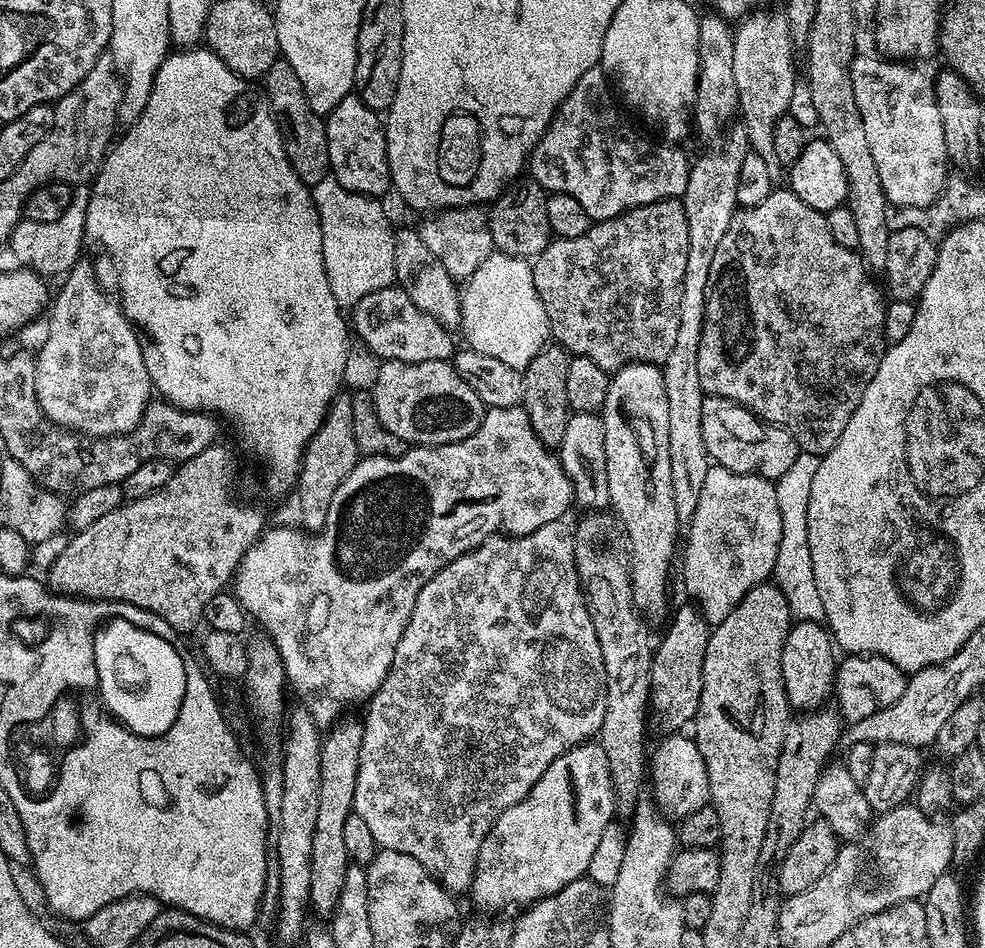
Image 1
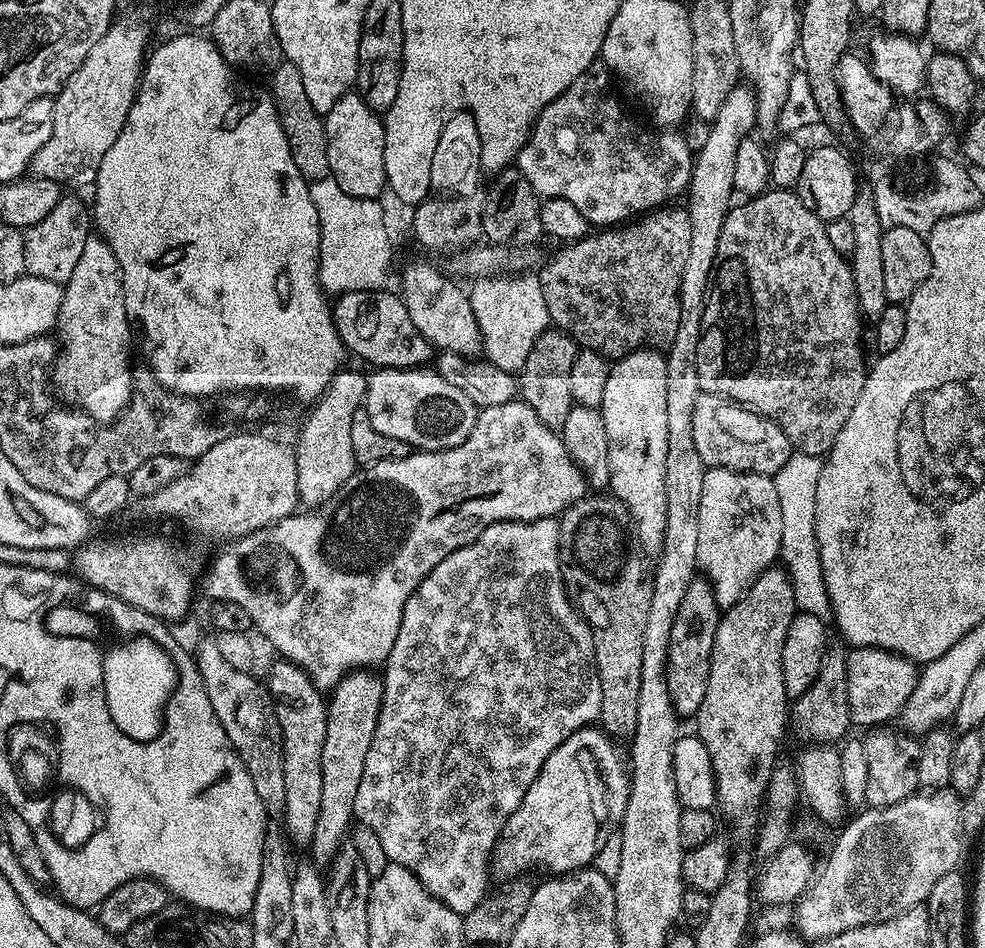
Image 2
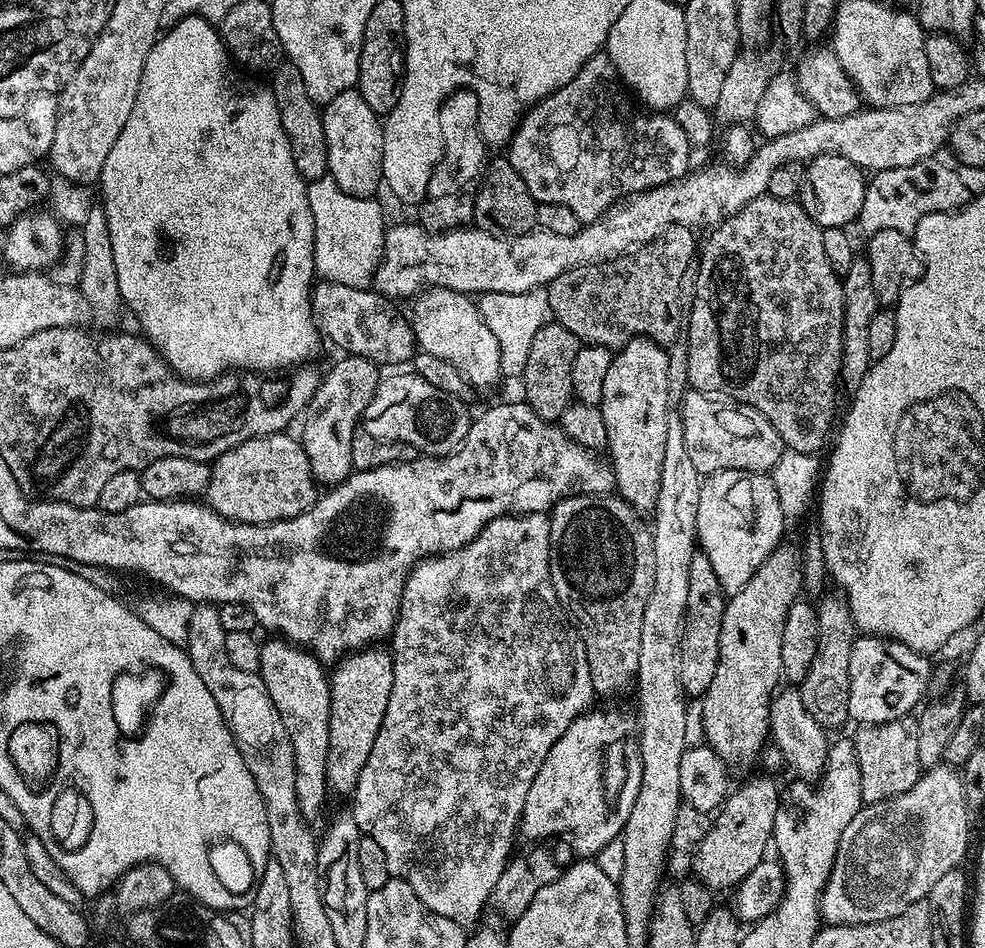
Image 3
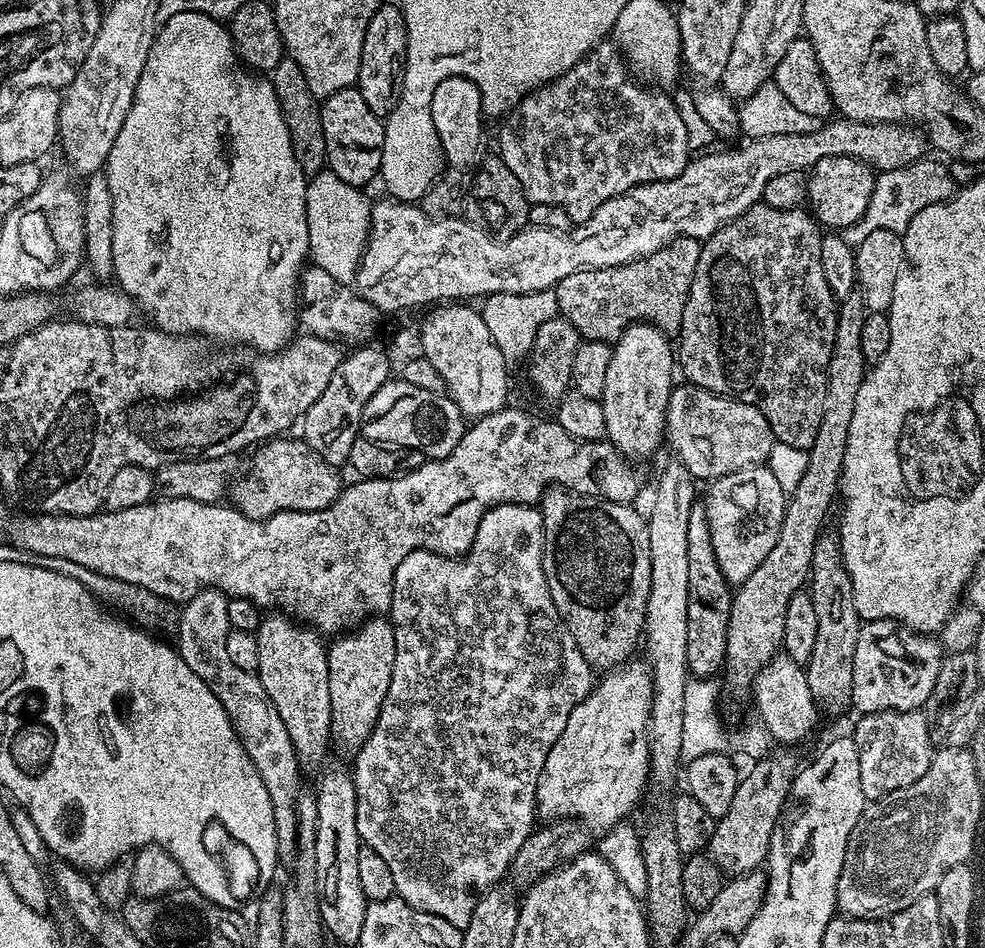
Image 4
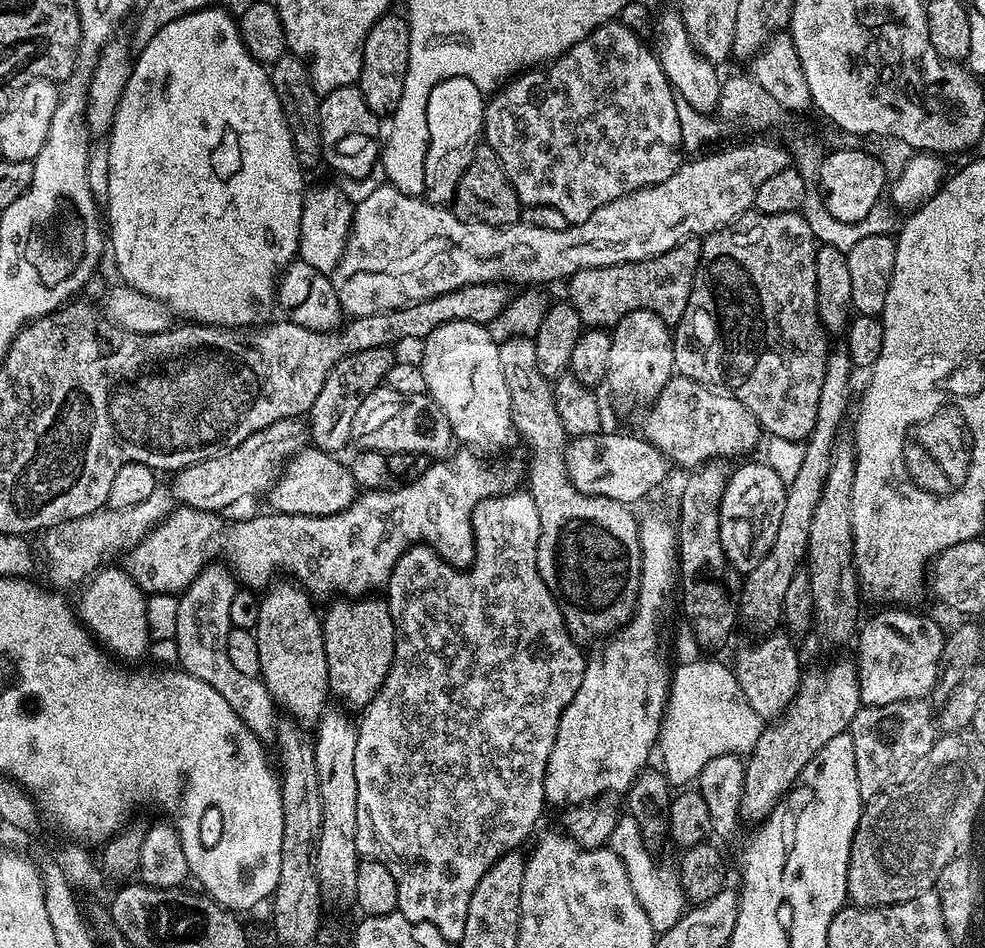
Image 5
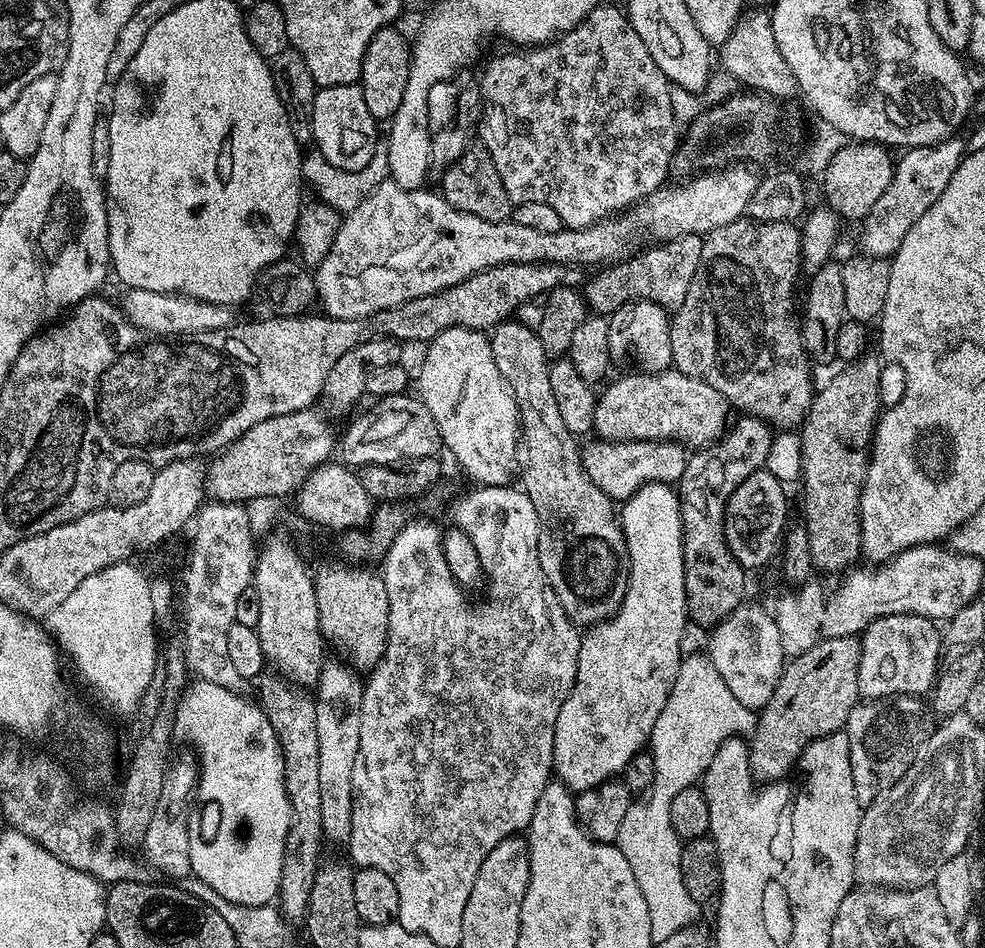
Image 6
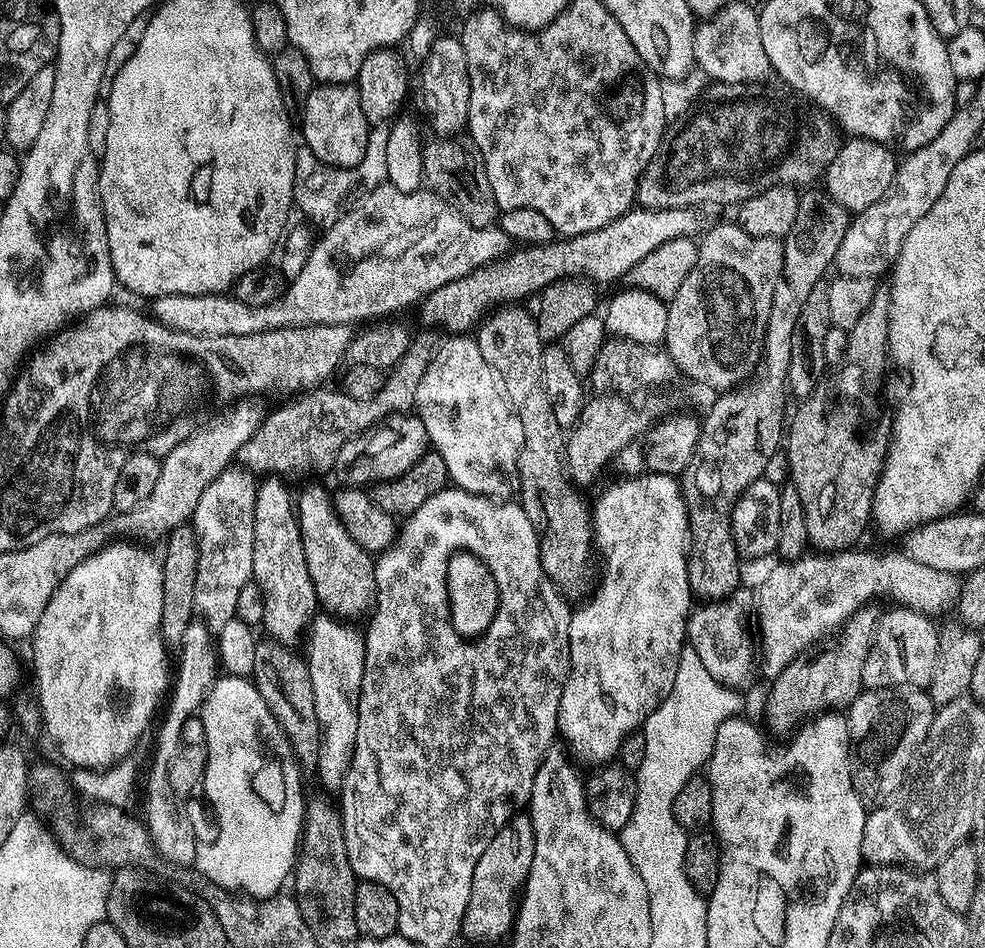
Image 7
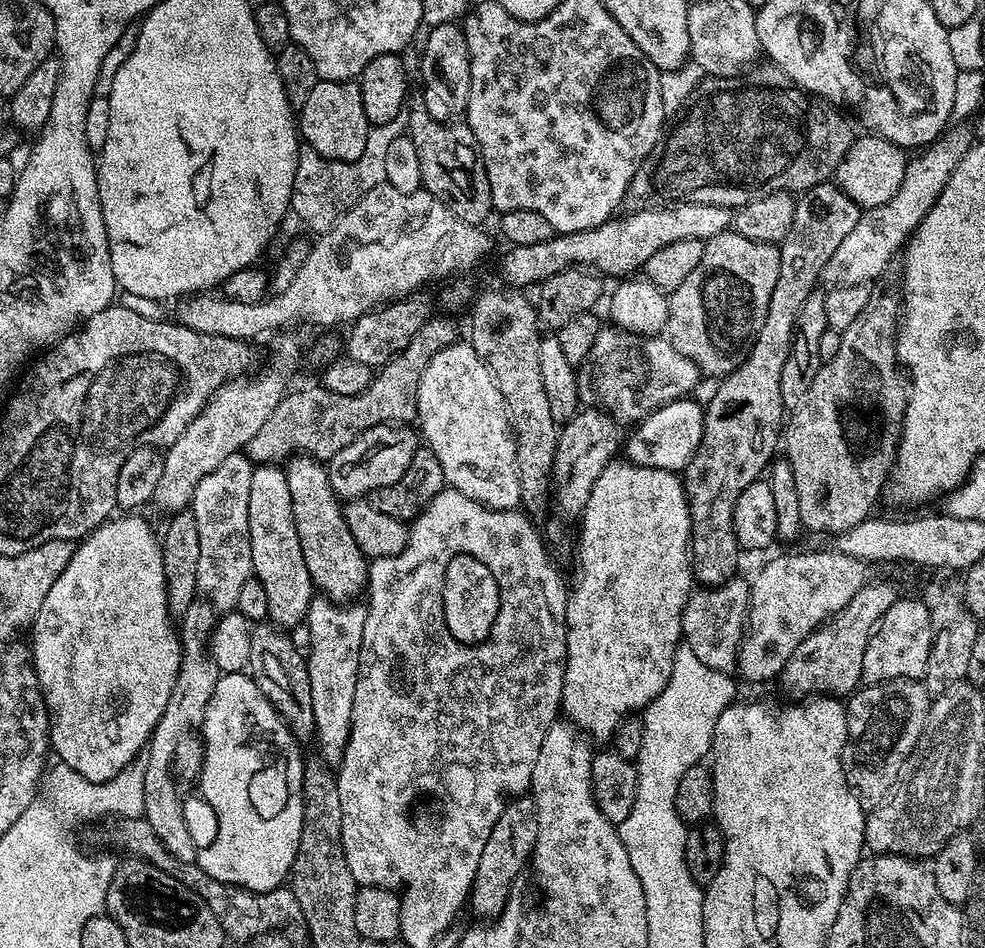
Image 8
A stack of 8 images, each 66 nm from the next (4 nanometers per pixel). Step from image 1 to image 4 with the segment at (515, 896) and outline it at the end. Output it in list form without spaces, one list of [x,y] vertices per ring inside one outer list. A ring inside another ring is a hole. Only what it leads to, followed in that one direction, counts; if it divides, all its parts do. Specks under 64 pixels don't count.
[[[631,659],[618,669],[607,671],[593,683],[588,697],[566,718],[566,730],[558,734],[558,742],[550,746],[542,774],[536,783],[536,815],[541,821],[581,820],[589,829],[603,834],[614,825],[629,819],[632,807],[644,792],[644,783],[650,780],[648,762],[648,723],[652,710],[652,674],[647,659]]]

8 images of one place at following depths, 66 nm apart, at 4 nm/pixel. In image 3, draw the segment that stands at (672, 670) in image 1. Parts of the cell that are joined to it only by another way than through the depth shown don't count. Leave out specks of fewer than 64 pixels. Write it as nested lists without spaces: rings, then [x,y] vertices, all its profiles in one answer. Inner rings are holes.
[[[697,554],[690,562],[686,618],[680,643],[680,681],[684,687],[685,697],[702,698],[706,694],[706,690],[710,690],[710,682],[714,682],[714,674],[718,671],[720,658],[725,603],[726,597],[722,590],[722,582],[718,582],[718,574],[714,574],[714,566],[710,564],[710,558]]]

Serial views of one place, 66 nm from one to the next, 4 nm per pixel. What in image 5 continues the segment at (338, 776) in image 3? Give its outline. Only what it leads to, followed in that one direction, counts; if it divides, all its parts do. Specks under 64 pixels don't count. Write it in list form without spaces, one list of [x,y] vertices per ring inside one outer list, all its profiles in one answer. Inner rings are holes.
[[[336,598],[331,601],[328,613],[323,613],[324,645],[328,667],[328,687],[331,695],[341,700],[348,710],[363,710],[382,690],[386,674],[396,653],[396,624],[388,609],[387,599]]]

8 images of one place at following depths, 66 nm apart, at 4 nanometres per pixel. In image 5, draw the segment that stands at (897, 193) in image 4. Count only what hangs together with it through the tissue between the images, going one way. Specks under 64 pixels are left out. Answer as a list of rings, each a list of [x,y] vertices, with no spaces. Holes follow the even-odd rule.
[[[802,134],[791,138],[788,142],[788,149],[791,161],[802,175],[806,187],[806,197],[803,199],[803,206],[800,211],[801,216],[806,218],[806,224],[820,244],[828,244],[834,246],[835,249],[848,253],[850,249],[854,248],[855,243],[862,242],[863,238],[889,235],[895,229],[896,221],[894,222],[893,218],[890,217],[891,205],[883,201],[877,202],[874,209],[870,210],[870,213],[866,214],[866,217],[862,218],[860,222],[854,224],[838,222],[836,218],[829,215],[820,192],[821,164],[826,155],[826,147],[824,148],[816,137],[810,134]]]

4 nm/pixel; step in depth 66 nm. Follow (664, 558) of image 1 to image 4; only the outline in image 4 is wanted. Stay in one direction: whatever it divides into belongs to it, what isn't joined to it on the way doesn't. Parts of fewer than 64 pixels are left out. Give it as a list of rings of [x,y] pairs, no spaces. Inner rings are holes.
[[[643,322],[631,324],[630,327],[615,341],[610,358],[610,366],[606,370],[606,390],[602,397],[604,413],[606,414],[607,440],[615,444],[626,458],[640,454],[652,456],[665,443],[664,419],[668,409],[668,399],[674,387],[672,380],[672,364],[674,368],[674,348],[669,337],[659,332],[652,324]]]

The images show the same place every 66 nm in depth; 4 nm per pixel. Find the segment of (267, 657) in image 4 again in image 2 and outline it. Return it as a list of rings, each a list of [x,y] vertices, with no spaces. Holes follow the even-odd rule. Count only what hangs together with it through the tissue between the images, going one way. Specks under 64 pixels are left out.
[[[283,658],[276,661],[268,668],[266,688],[274,701],[276,721],[282,730],[284,739],[284,769],[286,770],[286,806],[282,817],[283,825],[291,843],[307,845],[314,838],[314,826],[318,822],[318,809],[322,807],[322,746],[326,743],[326,718],[328,705],[326,696],[321,689],[314,686],[314,682],[296,664],[291,664]]]

